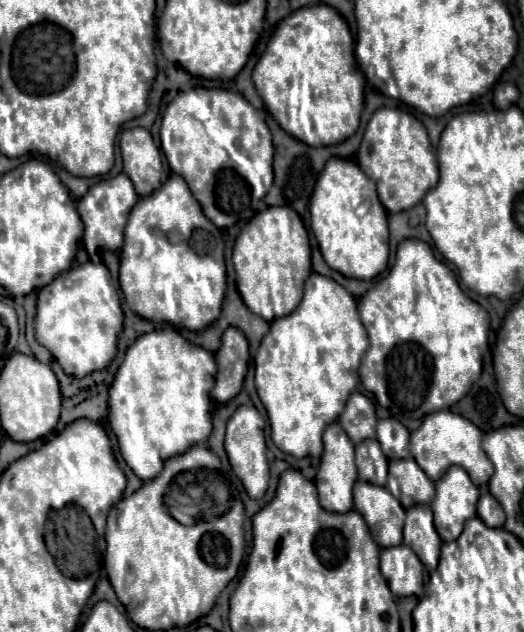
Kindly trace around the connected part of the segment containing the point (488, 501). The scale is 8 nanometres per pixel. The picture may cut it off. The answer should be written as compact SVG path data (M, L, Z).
M492 494L480 496L478 516L480 516L480 520L482 520L486 526L490 526L490 528L500 528L500 526L504 526L504 510L502 510L502 506L496 502L496 498L492 498Z

